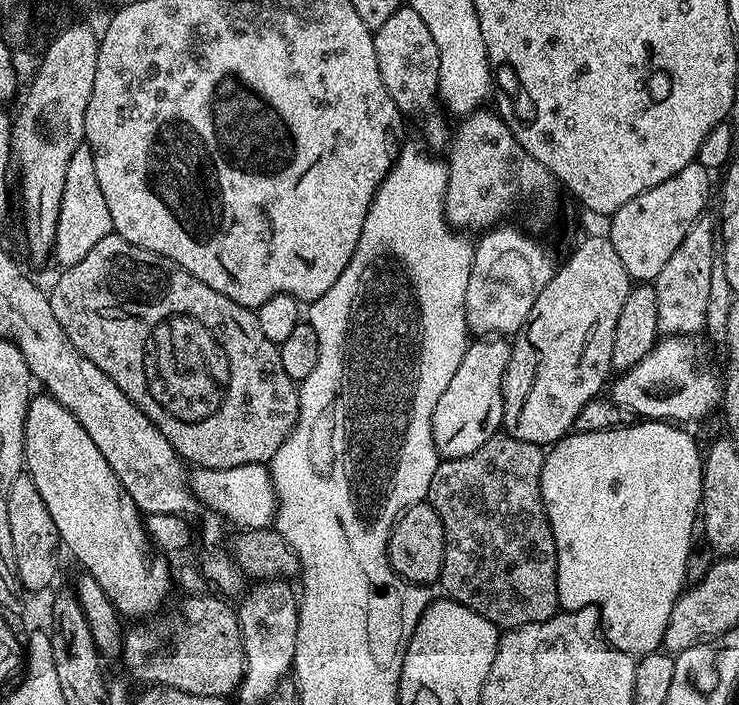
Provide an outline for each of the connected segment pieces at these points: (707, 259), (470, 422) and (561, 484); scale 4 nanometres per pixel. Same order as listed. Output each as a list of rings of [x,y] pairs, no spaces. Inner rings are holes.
[[[705,214],[686,230],[686,238],[678,245],[678,250],[670,254],[666,266],[662,266],[662,274],[654,281],[656,289],[656,298],[658,304],[658,330],[664,336],[690,336],[700,334],[705,331],[706,322],[706,302],[709,301],[710,270],[713,265],[714,254],[718,251],[718,228],[714,223],[713,217]]]
[[[476,338],[469,343],[454,378],[450,378],[446,390],[442,390],[442,398],[438,398],[438,406],[434,406],[432,437],[436,452],[443,459],[466,458],[466,454],[474,454],[482,442],[501,431],[504,423],[502,382],[511,353],[511,343],[504,338]]]
[[[645,419],[643,422],[632,422],[636,424],[628,424],[623,426],[617,426],[614,428],[607,428],[601,432],[577,432],[573,431],[571,434],[563,436],[561,440],[556,441],[545,451],[544,461],[542,462],[542,478],[540,479],[540,493],[542,494],[542,502],[544,503],[544,509],[548,515],[548,524],[552,527],[552,533],[554,534],[554,542],[556,543],[556,565],[558,566],[558,578],[556,579],[556,589],[558,590],[558,598],[560,599],[560,606],[563,611],[573,612],[579,608],[591,608],[593,606],[600,609],[600,626],[602,629],[602,635],[605,640],[608,641],[608,645],[612,648],[622,650],[626,654],[630,654],[634,658],[639,658],[657,651],[663,645],[664,631],[666,626],[670,622],[670,614],[674,610],[676,600],[680,596],[681,592],[686,587],[686,558],[690,554],[692,545],[694,543],[694,535],[692,531],[697,531],[698,528],[698,513],[700,510],[700,495],[702,494],[702,474],[704,473],[704,461],[702,459],[702,450],[696,446],[696,440],[688,432],[683,432],[683,427],[677,426],[672,422],[665,422],[662,420],[649,420]]]

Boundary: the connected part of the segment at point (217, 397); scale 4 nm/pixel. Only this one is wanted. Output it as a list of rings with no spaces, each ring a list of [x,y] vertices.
[[[118,235],[107,236],[82,258],[74,266],[63,269],[59,273],[56,285],[50,288],[50,299],[54,318],[58,318],[58,326],[66,330],[66,338],[81,352],[98,370],[102,370],[116,383],[118,390],[130,398],[158,426],[158,430],[174,446],[174,450],[179,454],[180,459],[189,465],[197,468],[229,468],[230,466],[246,466],[247,464],[268,464],[272,455],[286,442],[286,438],[292,433],[292,428],[296,424],[296,419],[300,413],[300,394],[297,381],[286,374],[286,369],[282,366],[280,349],[277,344],[270,342],[266,334],[262,334],[262,329],[258,327],[258,318],[251,308],[244,308],[238,302],[226,298],[226,294],[218,294],[218,290],[210,290],[206,282],[198,282],[194,274],[182,270],[170,258],[154,254],[150,250],[142,250],[142,246],[134,246],[126,242],[126,238]]]

